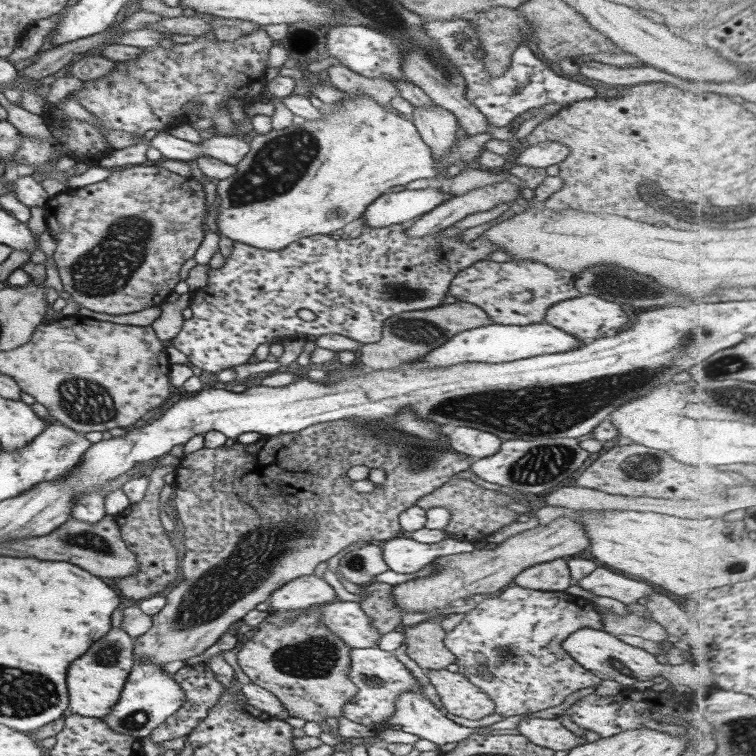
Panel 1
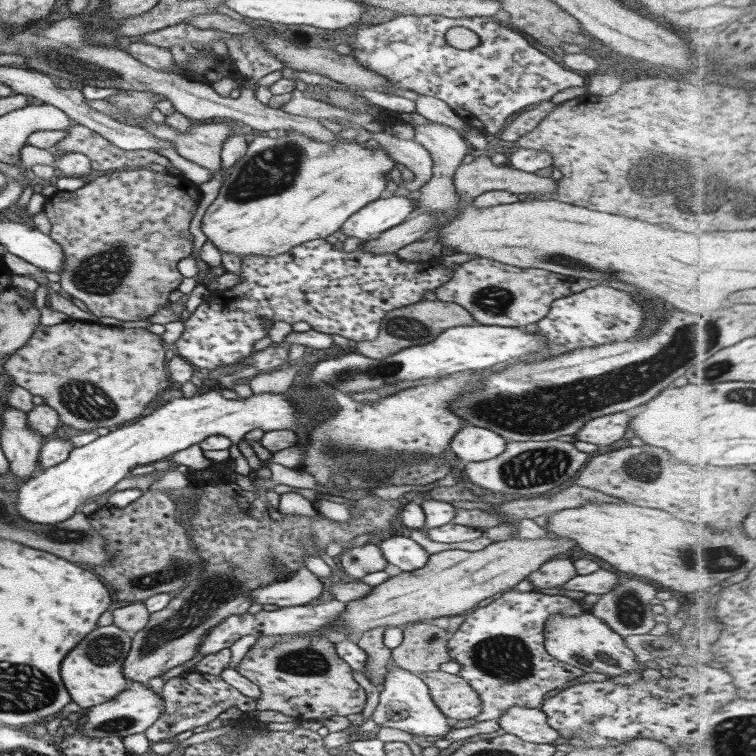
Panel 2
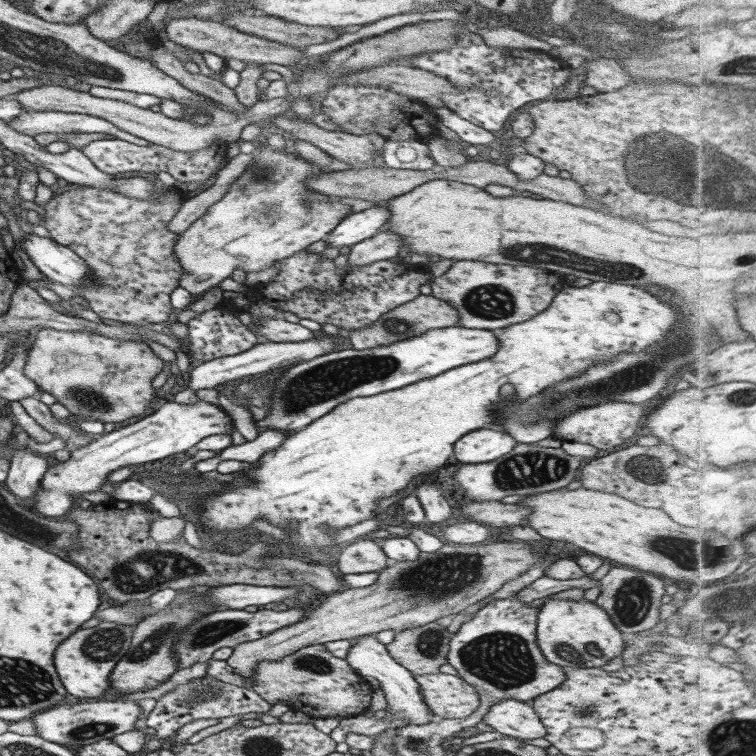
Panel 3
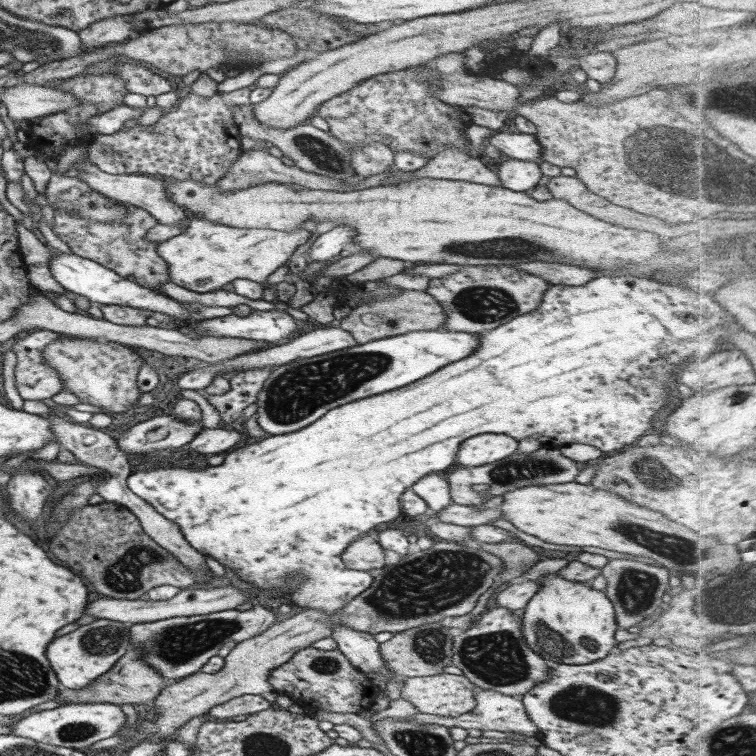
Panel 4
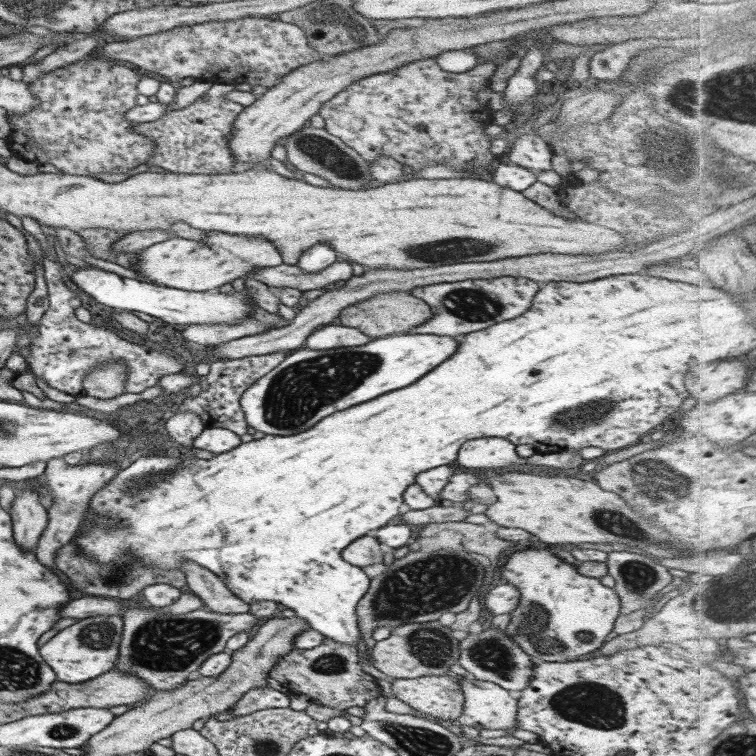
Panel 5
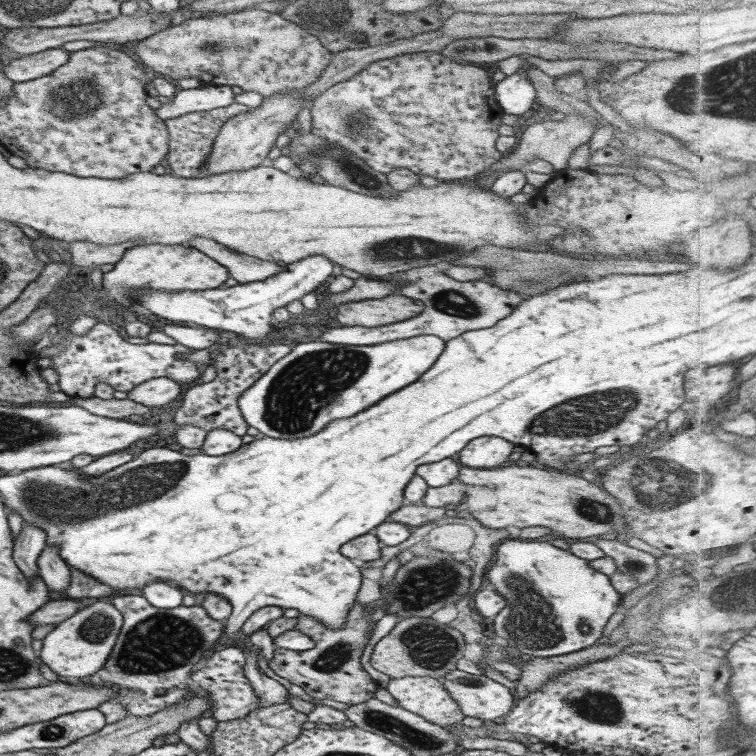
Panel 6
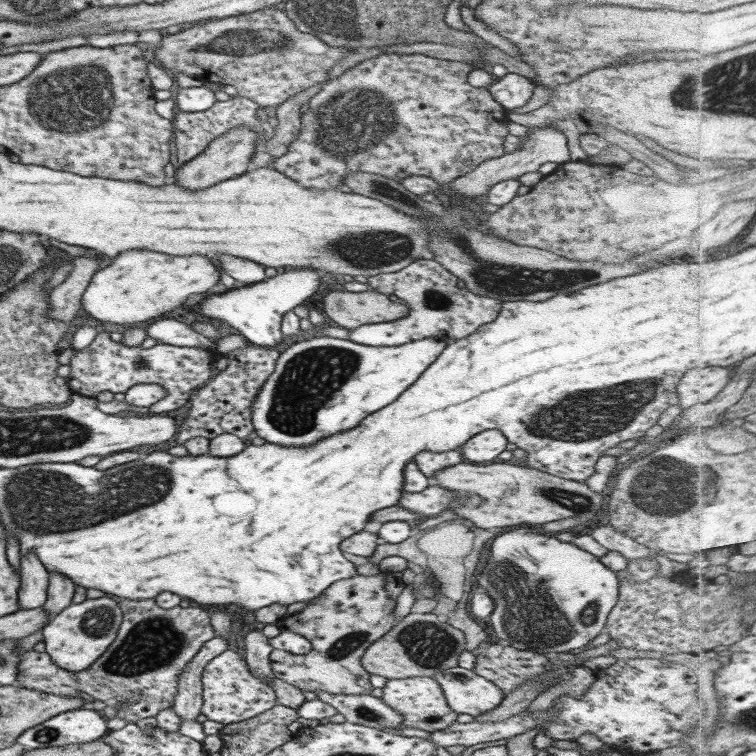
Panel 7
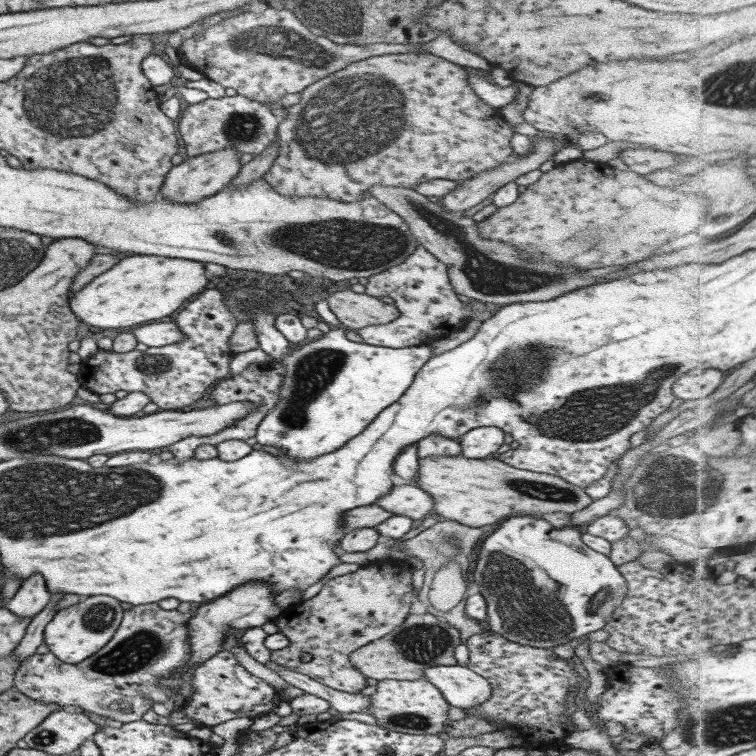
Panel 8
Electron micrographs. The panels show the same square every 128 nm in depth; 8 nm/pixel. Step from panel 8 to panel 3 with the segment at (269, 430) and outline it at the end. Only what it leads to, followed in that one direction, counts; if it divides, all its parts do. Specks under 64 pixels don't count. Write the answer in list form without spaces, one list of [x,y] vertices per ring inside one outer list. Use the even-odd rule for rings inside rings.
[[[450,326],[427,330],[403,342],[391,342],[387,346],[375,346],[367,350],[353,348],[316,356],[308,361],[289,365],[277,378],[269,380],[270,388],[265,396],[267,415],[263,426],[269,430],[289,433],[299,431],[319,416],[327,414],[333,406],[355,396],[371,396],[395,388],[403,388],[414,382],[433,378],[443,371],[491,358],[499,348],[497,335],[492,330]]]

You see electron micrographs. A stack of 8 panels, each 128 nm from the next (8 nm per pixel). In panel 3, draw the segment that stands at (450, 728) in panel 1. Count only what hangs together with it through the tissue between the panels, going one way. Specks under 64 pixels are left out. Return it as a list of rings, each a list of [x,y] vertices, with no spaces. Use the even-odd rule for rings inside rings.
[[[373,636],[362,637],[359,642],[352,644],[345,660],[355,674],[363,678],[373,677],[377,679],[387,703],[384,712],[389,712],[392,718],[401,718],[401,720],[405,720],[407,724],[413,724],[413,726],[421,726],[421,724],[427,724],[435,719],[424,704],[419,683],[415,681],[414,675],[395,660],[392,660],[383,644],[379,644]]]

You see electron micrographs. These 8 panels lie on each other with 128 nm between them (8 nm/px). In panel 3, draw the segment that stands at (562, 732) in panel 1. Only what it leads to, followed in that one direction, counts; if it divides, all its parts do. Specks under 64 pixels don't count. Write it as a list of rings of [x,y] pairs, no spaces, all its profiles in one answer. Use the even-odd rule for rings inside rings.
[[[501,700],[492,705],[481,721],[507,737],[533,740],[545,736],[543,723],[532,706],[517,700]]]

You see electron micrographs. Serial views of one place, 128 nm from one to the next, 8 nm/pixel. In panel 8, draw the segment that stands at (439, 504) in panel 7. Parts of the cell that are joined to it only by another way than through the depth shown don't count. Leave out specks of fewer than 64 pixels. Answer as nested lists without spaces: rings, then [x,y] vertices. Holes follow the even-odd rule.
[[[413,485],[391,486],[391,490],[377,498],[373,504],[391,512],[419,520],[433,510],[433,498],[421,488]]]

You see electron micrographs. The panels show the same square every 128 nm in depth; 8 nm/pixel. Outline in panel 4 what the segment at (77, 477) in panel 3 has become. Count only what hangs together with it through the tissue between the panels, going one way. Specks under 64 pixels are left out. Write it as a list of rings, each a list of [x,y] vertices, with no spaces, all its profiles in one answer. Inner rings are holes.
[[[171,412],[160,414],[147,413],[145,420],[131,426],[123,434],[115,439],[115,444],[125,454],[153,454],[157,450],[168,452],[170,449],[185,446],[193,437],[197,437],[202,430],[201,421],[190,424],[189,421],[181,421],[173,417]]]

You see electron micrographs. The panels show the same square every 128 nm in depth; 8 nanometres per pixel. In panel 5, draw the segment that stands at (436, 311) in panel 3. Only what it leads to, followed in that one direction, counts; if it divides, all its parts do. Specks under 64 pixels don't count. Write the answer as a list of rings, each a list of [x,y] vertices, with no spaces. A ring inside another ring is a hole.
[[[383,292],[343,308],[338,317],[341,326],[356,328],[361,334],[376,339],[409,332],[431,318],[431,309],[427,303],[415,298],[410,292]]]

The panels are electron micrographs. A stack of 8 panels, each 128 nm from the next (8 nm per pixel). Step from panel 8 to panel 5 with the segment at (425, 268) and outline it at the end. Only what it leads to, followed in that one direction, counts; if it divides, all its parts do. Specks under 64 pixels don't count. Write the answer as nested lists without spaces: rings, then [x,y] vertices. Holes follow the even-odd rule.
[[[499,276],[485,280],[463,280],[419,286],[410,291],[412,296],[427,303],[431,318],[407,333],[434,334],[459,338],[461,335],[483,330],[497,322],[511,320],[529,308],[540,284],[523,277]],[[328,325],[315,329],[307,335],[302,348],[307,350],[329,350],[335,347],[347,348],[351,346],[361,346],[372,338],[361,334],[356,328],[341,325]]]

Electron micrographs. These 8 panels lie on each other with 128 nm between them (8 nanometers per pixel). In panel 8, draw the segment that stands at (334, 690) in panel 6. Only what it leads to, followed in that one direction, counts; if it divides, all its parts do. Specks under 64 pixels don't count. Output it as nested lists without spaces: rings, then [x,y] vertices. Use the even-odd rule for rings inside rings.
[[[387,557],[383,560],[377,560],[375,562],[367,563],[365,566],[359,566],[355,572],[343,574],[341,576],[335,576],[329,580],[327,580],[322,586],[321,589],[315,594],[313,597],[309,598],[305,601],[299,601],[297,603],[293,603],[283,611],[281,611],[271,622],[277,627],[277,631],[279,634],[283,634],[289,640],[289,646],[287,648],[283,648],[281,650],[272,650],[270,652],[270,662],[274,663],[276,666],[287,668],[295,673],[308,676],[311,680],[315,680],[315,682],[319,682],[328,686],[335,691],[340,691],[348,694],[358,694],[360,690],[365,686],[365,675],[360,674],[359,670],[355,670],[352,665],[349,663],[349,654],[361,648],[361,646],[367,645],[369,642],[374,642],[383,636],[391,633],[395,627],[399,627],[401,623],[405,620],[405,617],[409,615],[409,607],[411,605],[411,600],[413,598],[417,598],[417,590],[414,590],[411,586],[411,576],[413,573],[413,569],[409,567],[409,565],[405,562],[405,559],[392,559]]]

